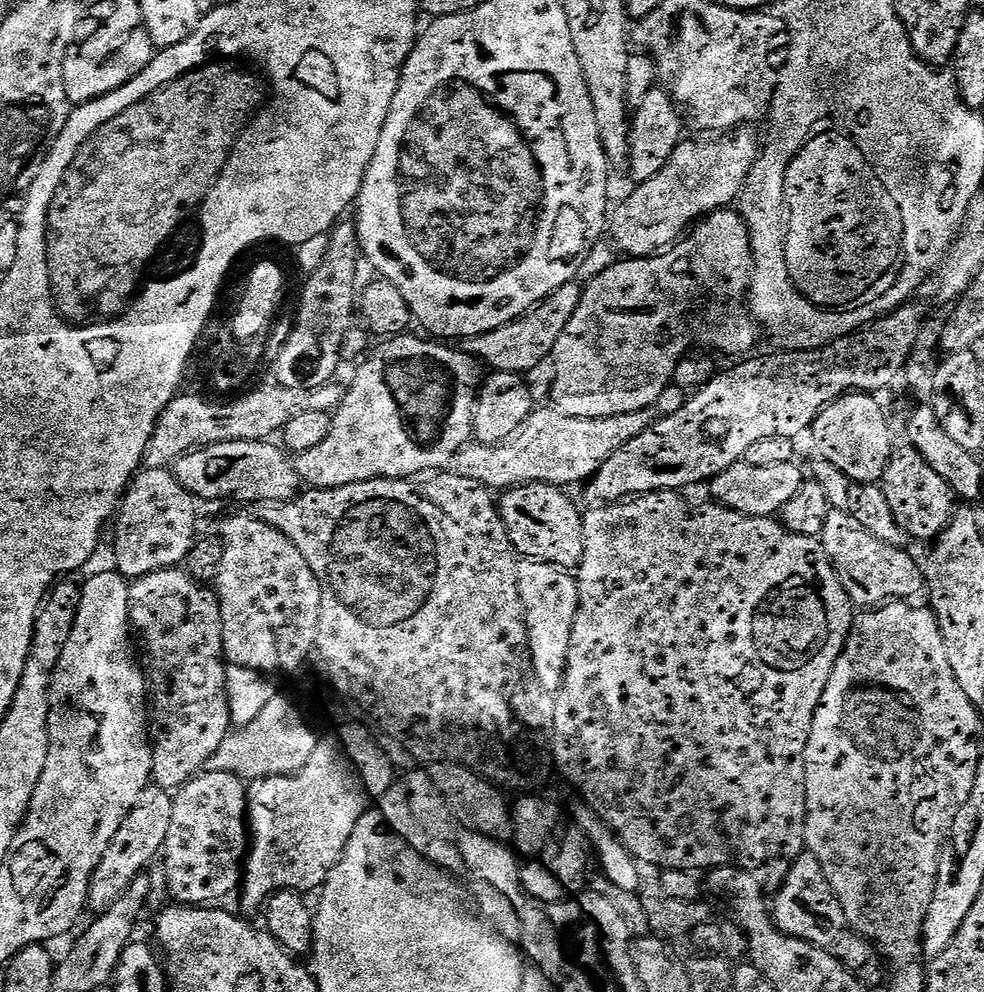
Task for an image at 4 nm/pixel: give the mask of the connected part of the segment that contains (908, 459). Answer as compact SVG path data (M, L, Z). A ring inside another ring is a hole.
M911 446L897 447L893 451L890 462L884 471L882 487L886 494L886 502L890 502L890 510L894 510L894 518L905 530L913 541L935 541L936 537L952 523L954 511L952 507L958 504L957 497L952 487L918 454L918 450Z

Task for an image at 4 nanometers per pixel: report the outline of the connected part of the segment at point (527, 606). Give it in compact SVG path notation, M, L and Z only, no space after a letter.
M525 559L518 571L524 618L528 621L528 653L532 656L532 669L545 690L555 694L563 687L568 670L574 622L580 609L580 585L569 569L541 560Z

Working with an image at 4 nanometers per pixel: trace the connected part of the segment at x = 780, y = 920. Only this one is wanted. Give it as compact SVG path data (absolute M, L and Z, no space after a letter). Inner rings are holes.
M805 850L792 863L775 896L776 901L770 904L770 915L776 927L788 936L805 940L819 948L832 950L849 931L848 919L842 910L840 900L834 894L818 858L814 858L812 852Z

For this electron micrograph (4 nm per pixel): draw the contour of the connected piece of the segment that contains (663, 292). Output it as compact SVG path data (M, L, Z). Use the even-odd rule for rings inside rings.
M721 210L699 221L675 247L663 254L647 258L620 258L617 264L602 269L589 284L587 282L577 312L557 340L554 353L555 407L567 416L578 418L614 417L653 407L666 386L671 385L677 366L685 355L680 340L682 318L694 314L708 320L708 325L700 334L704 345L720 352L733 352L736 358L751 353L762 332L739 300L743 296L745 299L749 293L753 267L748 223L739 211Z

